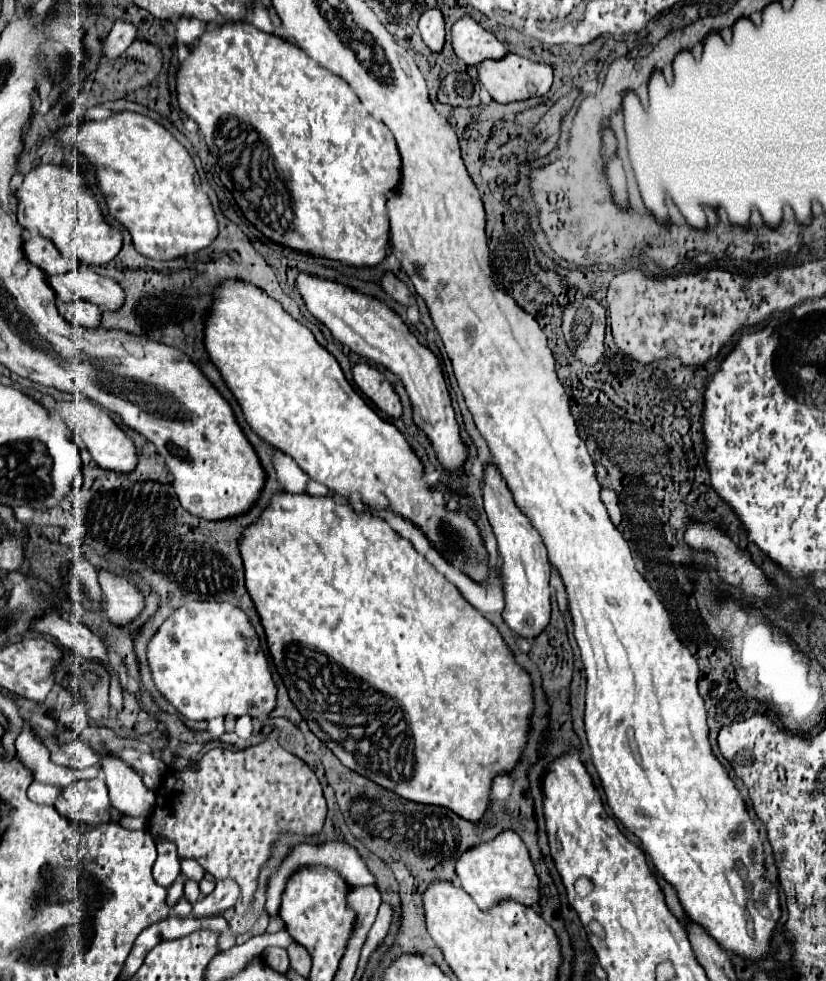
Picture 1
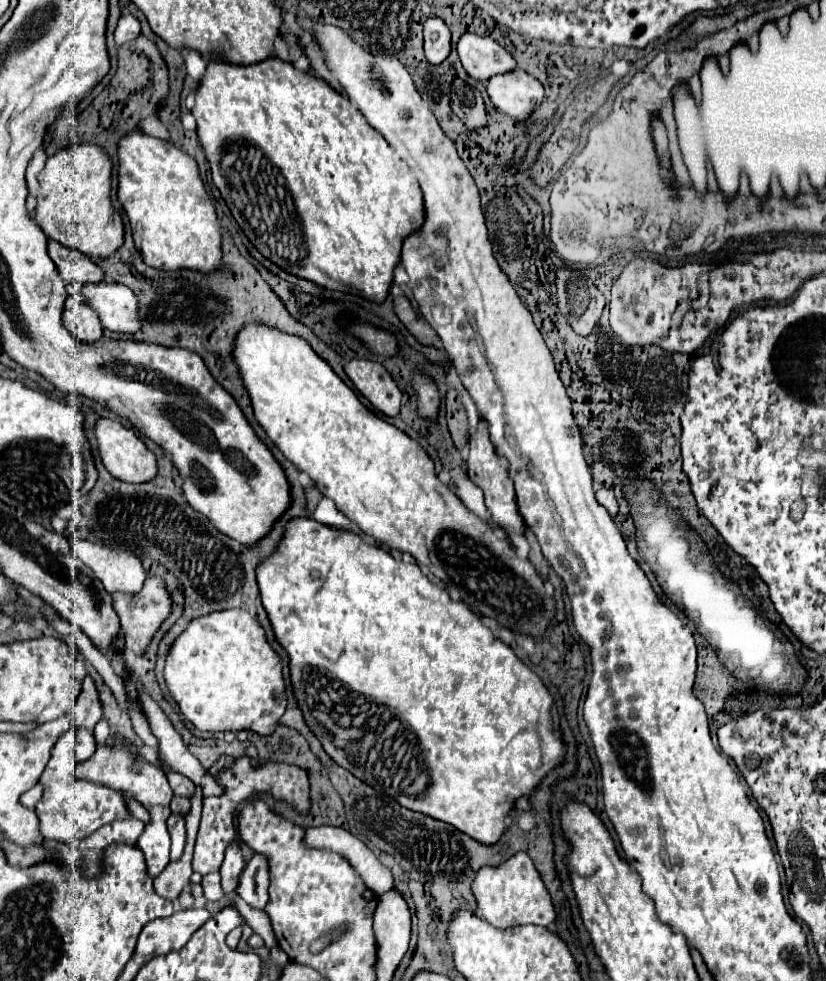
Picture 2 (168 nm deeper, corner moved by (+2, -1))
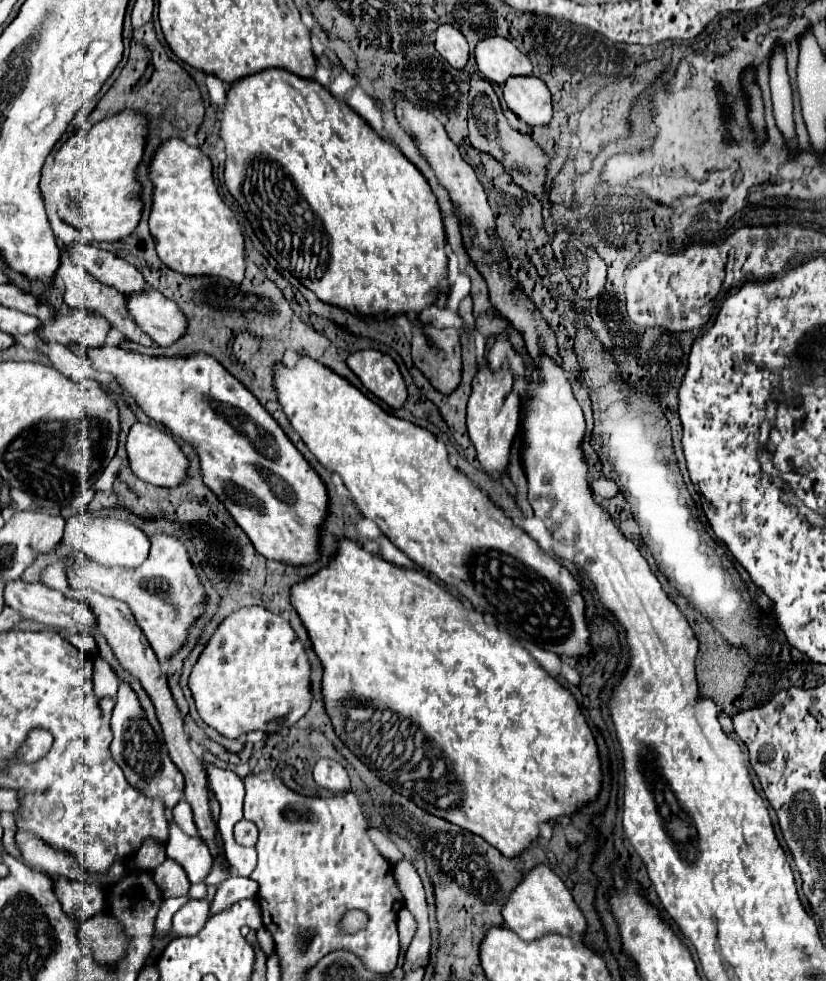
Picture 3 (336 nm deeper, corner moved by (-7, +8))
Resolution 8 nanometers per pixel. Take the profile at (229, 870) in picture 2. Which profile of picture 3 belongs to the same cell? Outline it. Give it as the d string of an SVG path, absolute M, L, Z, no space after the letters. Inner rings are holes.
M241 819L235 823L235 841L243 847L253 847L257 841L257 827L253 821Z

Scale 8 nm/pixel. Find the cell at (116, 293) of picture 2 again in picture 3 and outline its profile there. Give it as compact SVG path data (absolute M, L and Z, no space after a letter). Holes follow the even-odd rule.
M149 289L137 299L127 297L127 309L137 325L161 347L173 345L185 335L187 319L171 299Z

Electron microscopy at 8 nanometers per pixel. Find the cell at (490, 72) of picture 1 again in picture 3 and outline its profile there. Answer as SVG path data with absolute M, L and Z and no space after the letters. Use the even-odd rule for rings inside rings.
M539 77L509 79L503 87L507 107L527 125L543 127L553 119L551 93Z

